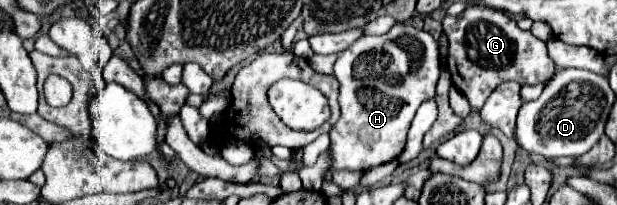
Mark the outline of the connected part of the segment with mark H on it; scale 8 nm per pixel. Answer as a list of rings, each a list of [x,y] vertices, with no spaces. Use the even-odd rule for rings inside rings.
[[[394,24],[386,34],[364,36],[340,52],[334,76],[340,82],[342,116],[330,130],[332,164],[324,182],[332,182],[336,170],[370,170],[402,154],[418,106],[434,98],[440,76],[438,42],[426,30]]]

